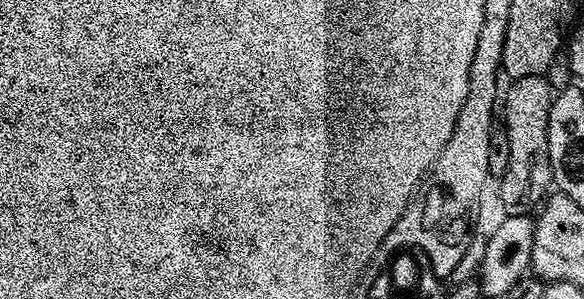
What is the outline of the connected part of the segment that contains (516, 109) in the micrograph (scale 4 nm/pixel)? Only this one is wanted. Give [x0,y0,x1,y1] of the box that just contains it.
[499,75,554,217]

